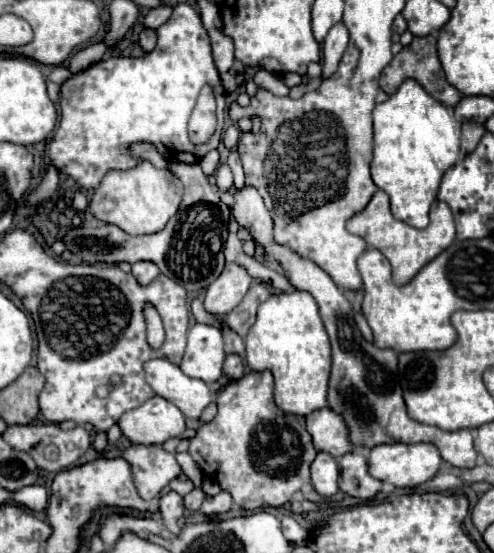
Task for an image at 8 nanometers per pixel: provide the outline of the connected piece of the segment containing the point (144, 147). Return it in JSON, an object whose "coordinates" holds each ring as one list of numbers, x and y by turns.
{"coordinates":[[134,144,132,146,132,154,136,158,140,158,140,160,152,162,156,168,166,168,168,166,164,156,160,156,160,152,156,152,156,148,152,148,152,144]]}

